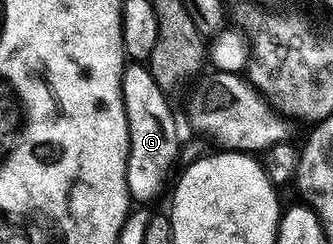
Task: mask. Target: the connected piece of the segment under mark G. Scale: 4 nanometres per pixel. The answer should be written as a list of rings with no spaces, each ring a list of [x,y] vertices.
[[[131,62],[123,69],[123,105],[129,126],[129,158],[127,159],[127,185],[132,201],[147,204],[163,192],[172,179],[171,167],[179,156],[179,132],[175,129],[175,116],[171,113],[168,93],[153,78],[150,67],[143,62]]]

